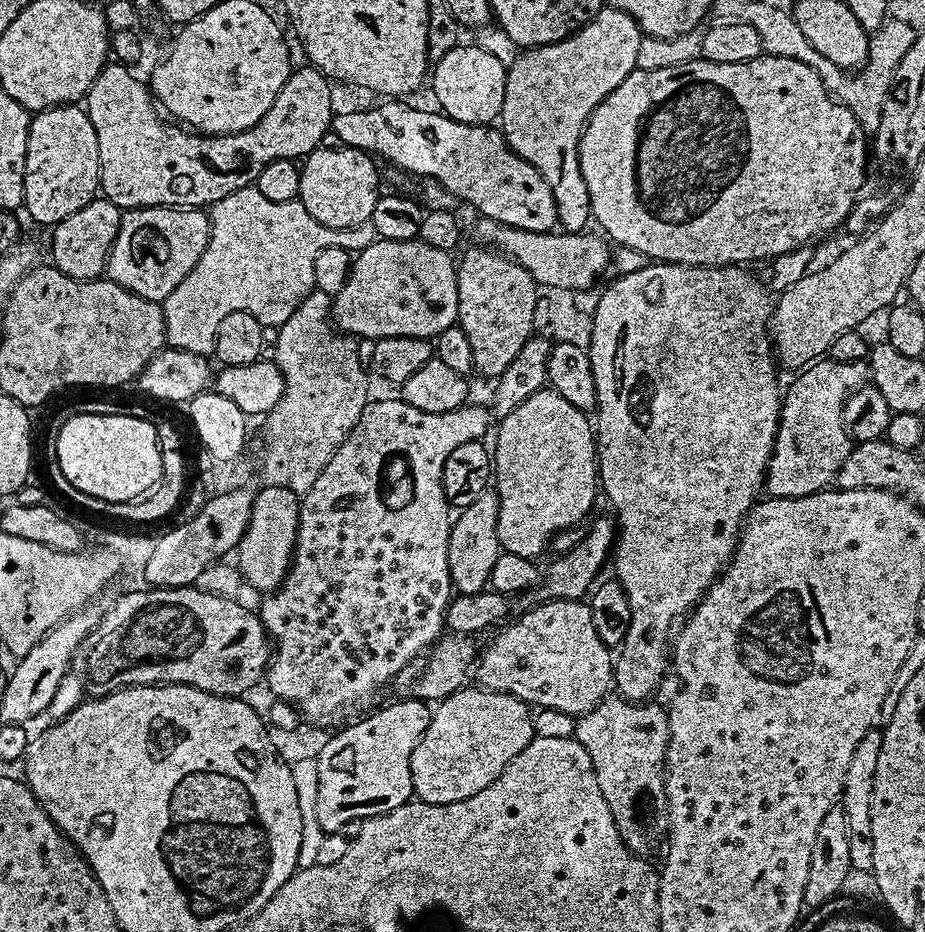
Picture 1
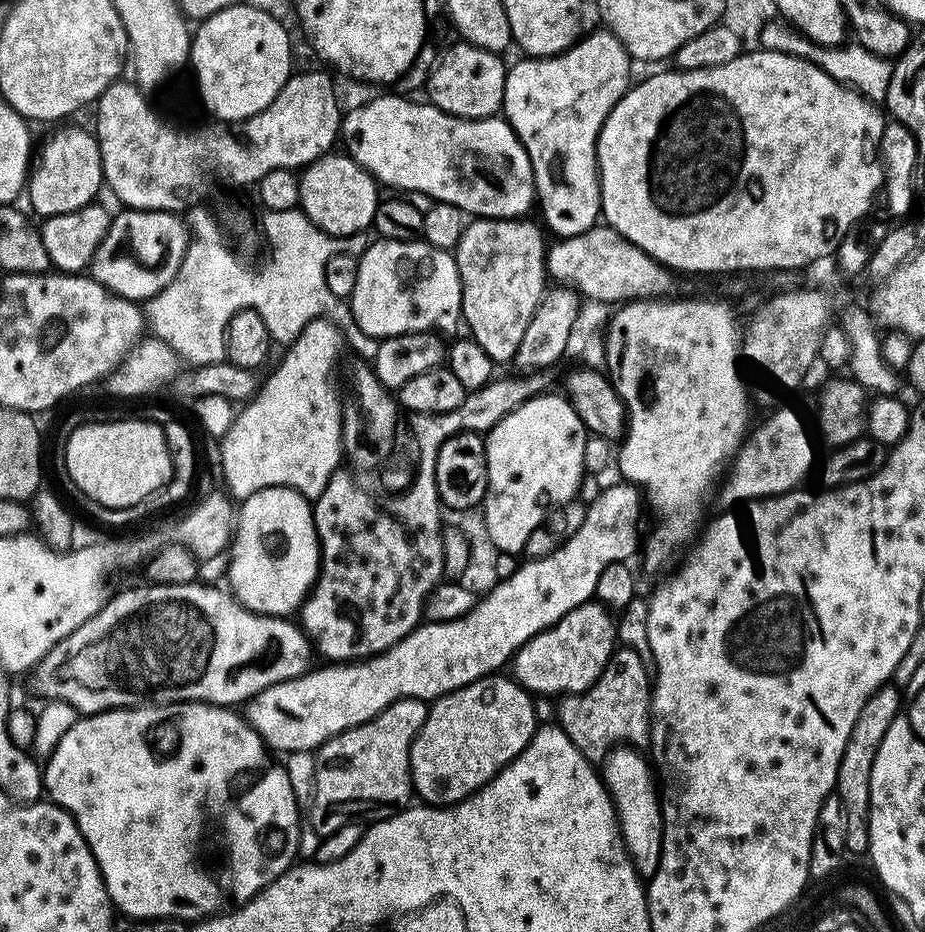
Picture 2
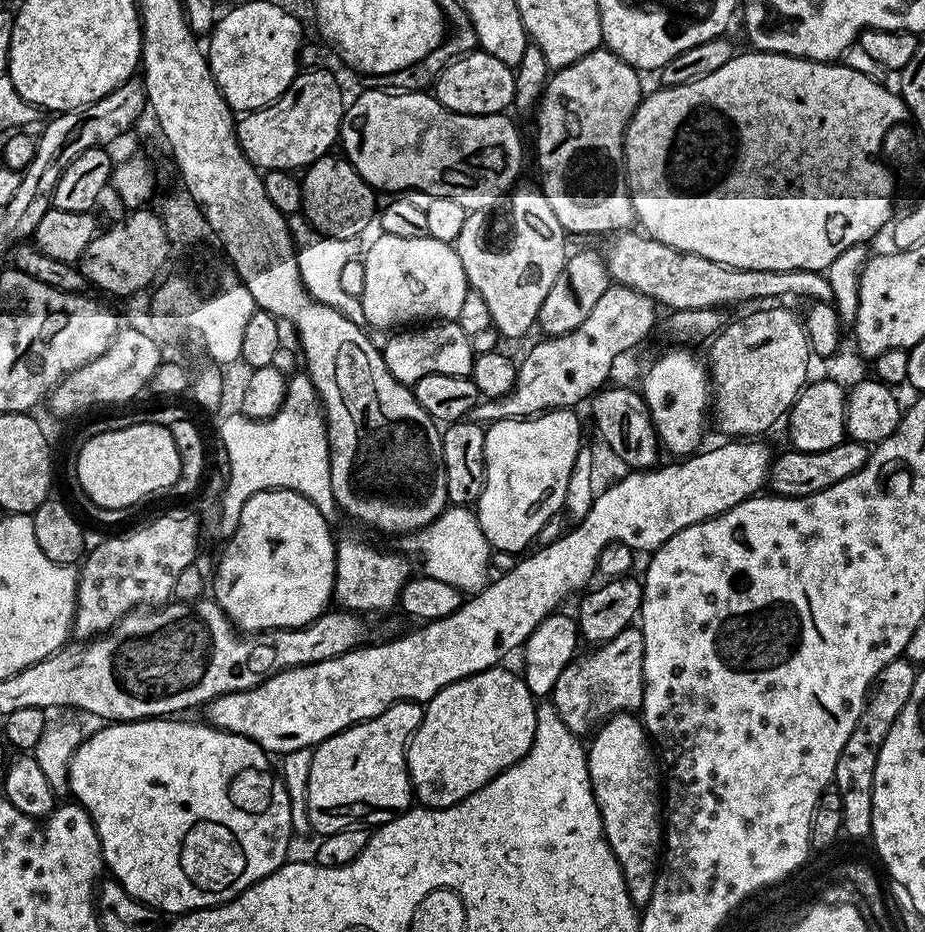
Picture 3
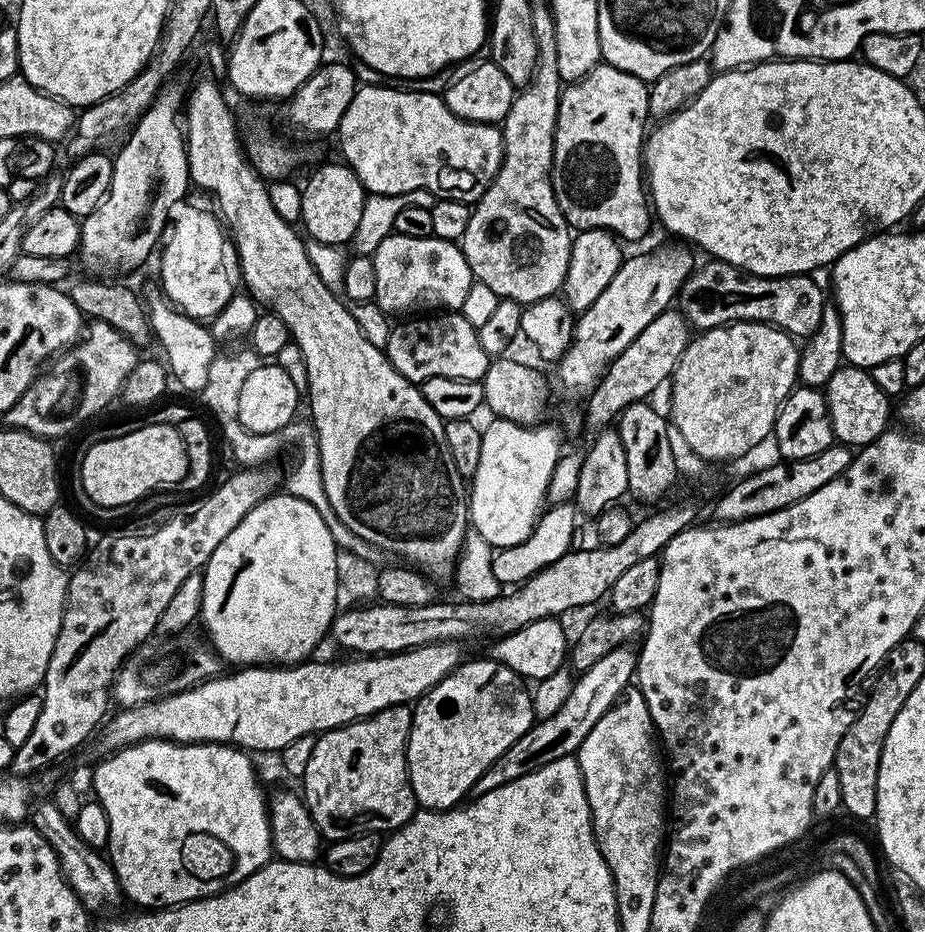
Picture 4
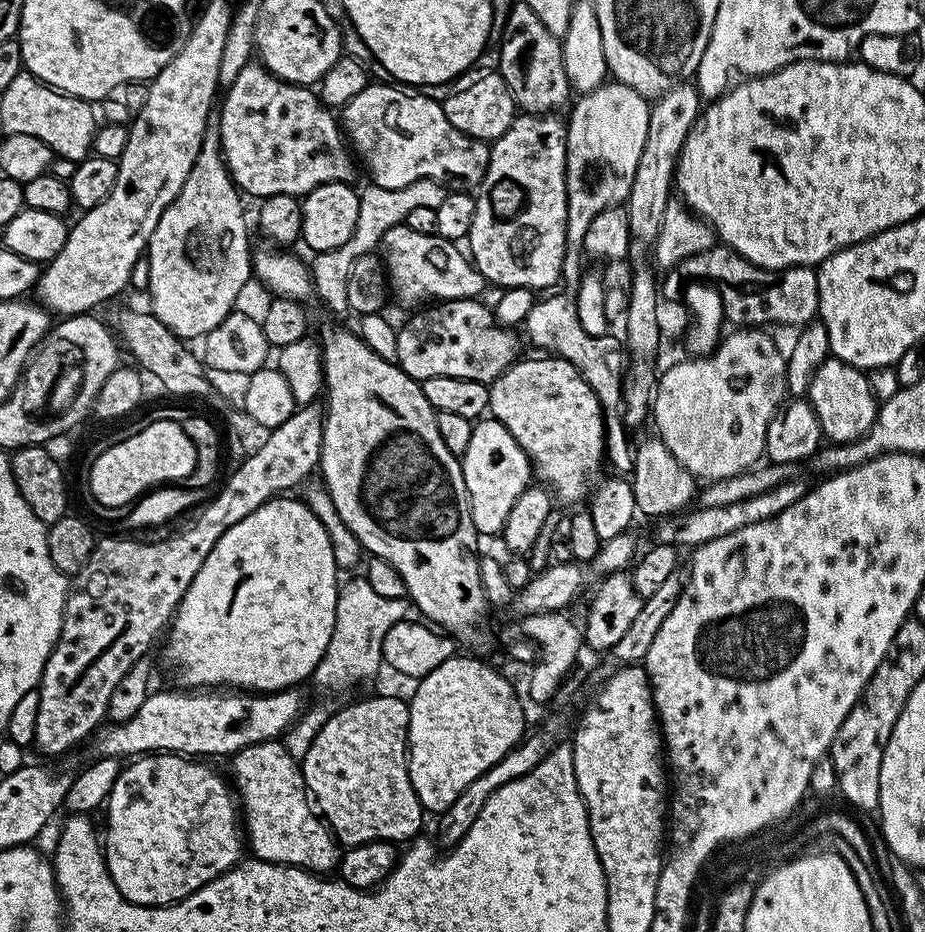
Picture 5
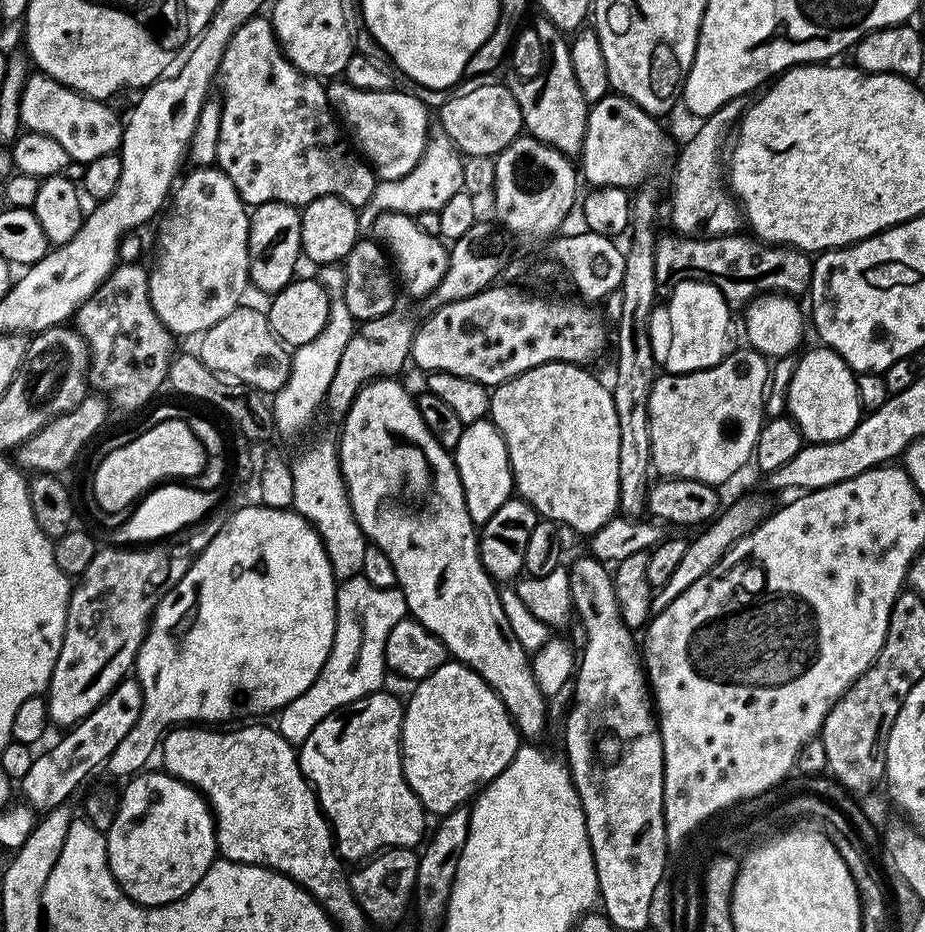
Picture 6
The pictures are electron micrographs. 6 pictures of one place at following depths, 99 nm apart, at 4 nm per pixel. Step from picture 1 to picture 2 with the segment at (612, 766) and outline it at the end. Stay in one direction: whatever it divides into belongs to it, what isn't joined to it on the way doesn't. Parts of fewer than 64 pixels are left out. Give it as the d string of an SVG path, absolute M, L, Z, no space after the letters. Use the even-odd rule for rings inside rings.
M617 647L594 686L590 686L587 692L565 695L557 703L561 704L556 708L555 723L588 760L603 762L617 746L649 743L652 735L652 689L646 660L645 664L634 649Z

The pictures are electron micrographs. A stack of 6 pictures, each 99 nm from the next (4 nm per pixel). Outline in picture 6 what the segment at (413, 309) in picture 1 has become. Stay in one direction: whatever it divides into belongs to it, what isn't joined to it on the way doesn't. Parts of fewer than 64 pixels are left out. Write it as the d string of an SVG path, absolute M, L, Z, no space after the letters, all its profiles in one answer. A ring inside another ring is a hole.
M377 212L370 225L371 235L386 249L398 284L412 296L431 297L448 269L449 245L440 236L426 234L415 218L397 212Z

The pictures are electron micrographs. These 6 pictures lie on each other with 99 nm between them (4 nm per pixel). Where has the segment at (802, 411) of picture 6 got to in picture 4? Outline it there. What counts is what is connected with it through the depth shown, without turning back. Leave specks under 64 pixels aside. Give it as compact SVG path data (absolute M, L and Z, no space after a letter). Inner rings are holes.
M841 366L829 378L823 389L824 397L828 400L828 413L832 423L832 435L839 443L847 444L859 450L865 444L874 442L882 433L889 431L888 404L890 397L878 390L871 371L867 368Z

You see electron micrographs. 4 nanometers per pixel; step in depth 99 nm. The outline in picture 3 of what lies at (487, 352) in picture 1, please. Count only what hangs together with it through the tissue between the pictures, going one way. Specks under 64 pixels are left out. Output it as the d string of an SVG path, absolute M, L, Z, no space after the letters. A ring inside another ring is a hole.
M517 187L507 204L508 216L512 219L512 241L508 248L491 252L484 245L484 231L488 228L484 212L468 213L466 226L462 226L462 234L458 234L454 245L462 270L466 270L469 289L482 296L489 311L491 327L505 341L516 340L533 331L542 302L557 281L566 259L564 227L562 222L558 222L554 210L550 210L550 202L539 187Z

